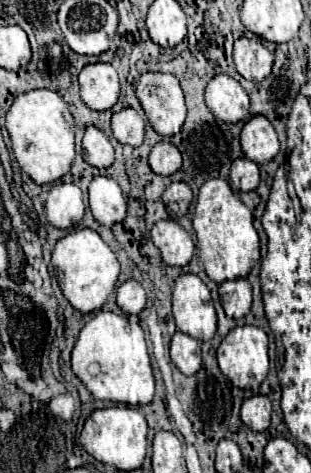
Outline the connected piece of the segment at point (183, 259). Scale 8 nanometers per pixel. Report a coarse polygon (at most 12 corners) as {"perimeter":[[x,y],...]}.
{"perimeter":[[175,220],[151,240],[167,266],[187,266],[195,244]]}

